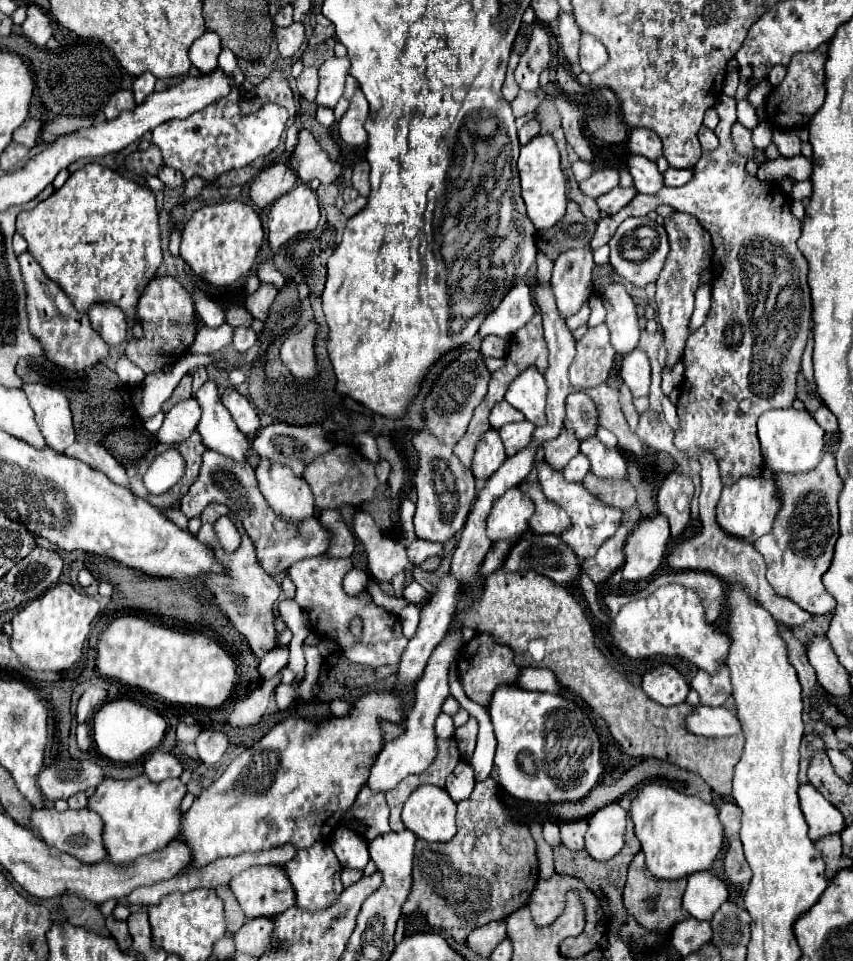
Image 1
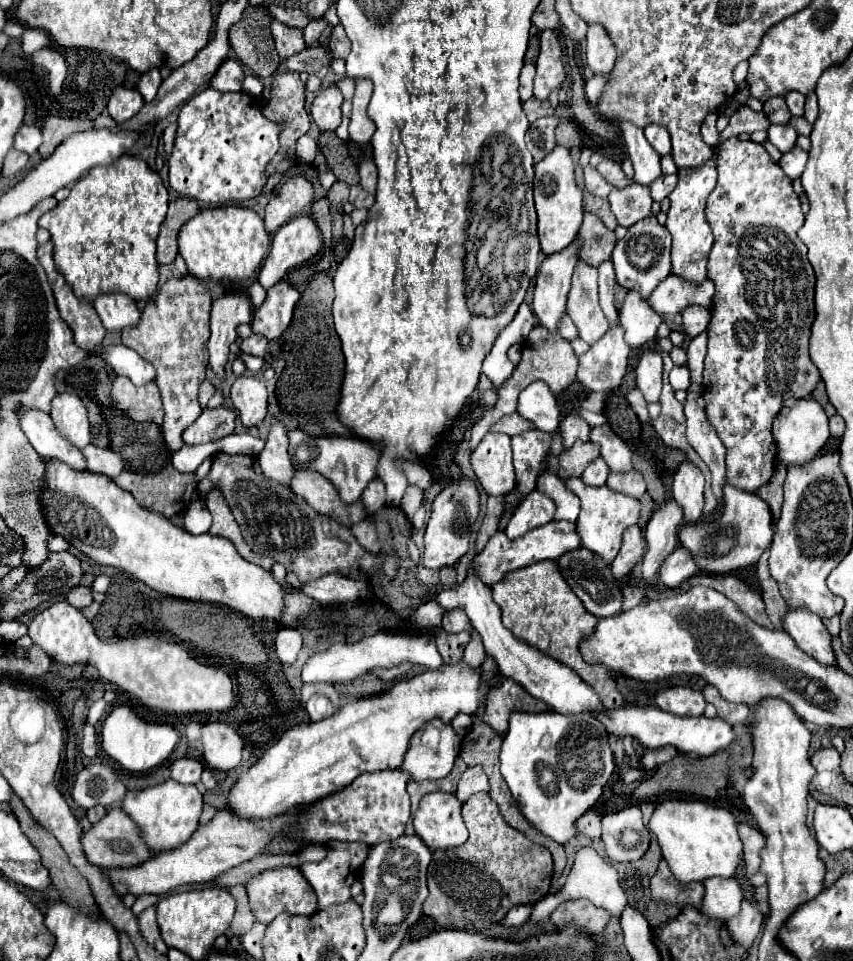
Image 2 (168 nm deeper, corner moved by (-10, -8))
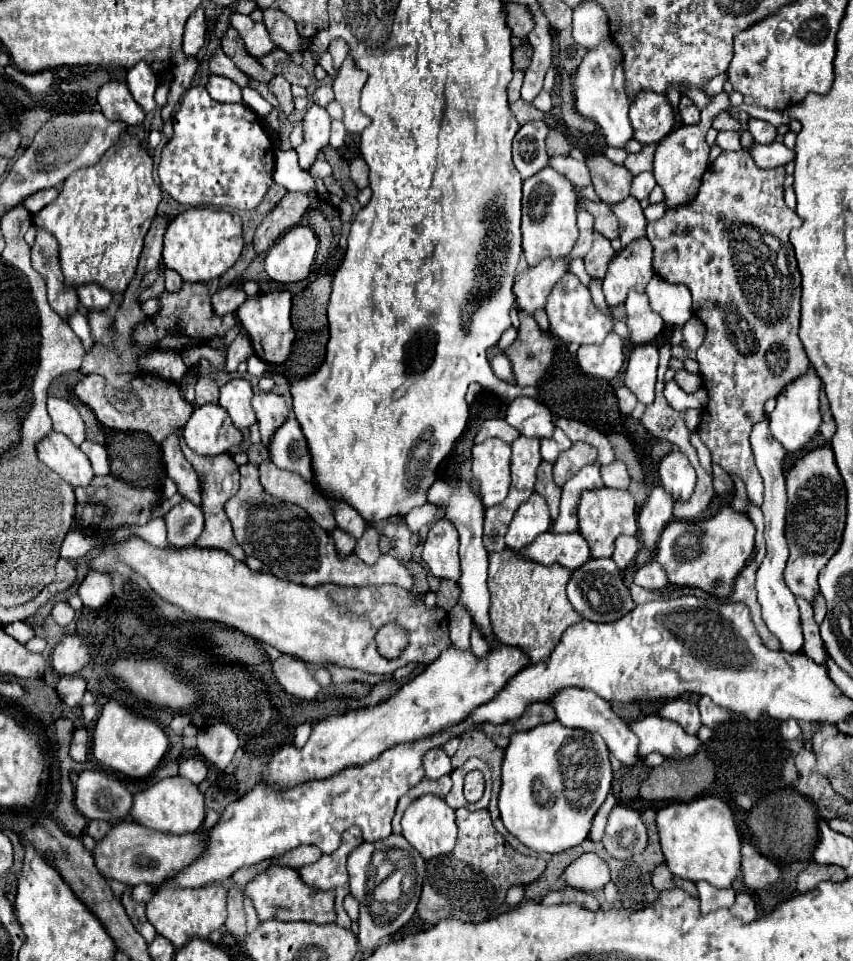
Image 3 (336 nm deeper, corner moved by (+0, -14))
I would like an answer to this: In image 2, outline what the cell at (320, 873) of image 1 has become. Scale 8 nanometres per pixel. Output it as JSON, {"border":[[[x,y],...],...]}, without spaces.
{"border":[[[329,841],[327,843],[327,857],[319,863],[309,863],[309,865],[301,865],[301,873],[303,877],[309,881],[309,885],[313,887],[315,895],[317,895],[317,905],[319,909],[327,909],[329,905],[337,905],[337,903],[345,903],[351,899],[349,887],[353,881],[359,879],[361,875],[361,865],[367,857],[369,847],[361,845],[361,843],[341,843],[341,841]]]}

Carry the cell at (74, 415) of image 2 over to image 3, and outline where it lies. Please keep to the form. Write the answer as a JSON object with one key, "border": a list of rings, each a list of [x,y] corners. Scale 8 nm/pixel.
{"border":[[[49,397],[47,407],[49,407],[49,417],[53,419],[53,429],[57,433],[71,437],[73,443],[81,445],[85,441],[85,425],[77,407],[67,399],[57,399],[57,397]]]}

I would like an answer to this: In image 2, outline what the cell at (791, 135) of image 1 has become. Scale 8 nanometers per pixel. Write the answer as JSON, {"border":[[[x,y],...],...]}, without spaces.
{"border":[[[771,125],[769,127],[769,141],[781,151],[787,153],[797,143],[797,131],[791,125]]]}

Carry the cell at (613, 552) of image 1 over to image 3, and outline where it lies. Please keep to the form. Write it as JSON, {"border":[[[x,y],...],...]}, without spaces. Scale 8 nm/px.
{"border":[[[619,535],[615,541],[615,551],[613,551],[613,561],[617,563],[619,569],[627,569],[631,561],[635,559],[639,551],[639,539],[629,537],[629,535]]]}

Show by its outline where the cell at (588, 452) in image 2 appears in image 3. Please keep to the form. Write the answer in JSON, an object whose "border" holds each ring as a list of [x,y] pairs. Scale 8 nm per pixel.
{"border":[[[573,443],[571,449],[563,451],[563,455],[559,455],[559,459],[553,465],[553,477],[555,483],[559,483],[559,487],[563,483],[567,483],[567,479],[571,479],[581,467],[591,465],[597,461],[597,451],[595,447],[587,445],[587,443]]]}

